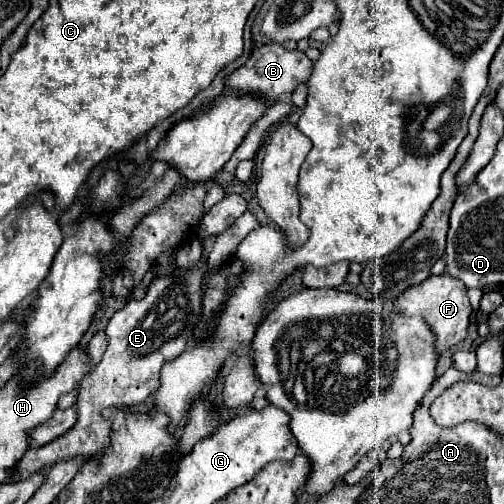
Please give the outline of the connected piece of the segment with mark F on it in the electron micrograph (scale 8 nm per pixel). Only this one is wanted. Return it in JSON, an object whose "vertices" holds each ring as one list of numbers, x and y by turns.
{"vertices":[[443,272,439,276,431,274,421,284,417,284,413,288,407,288,395,300,393,306,395,306,395,312,403,314,403,316,425,316,427,324,435,330,439,354,443,350,447,350,449,346,459,344,467,334,469,316,471,316,471,304,469,304,469,298,467,298,467,288,465,288,465,284,461,284,461,280,449,276,447,272]]}

